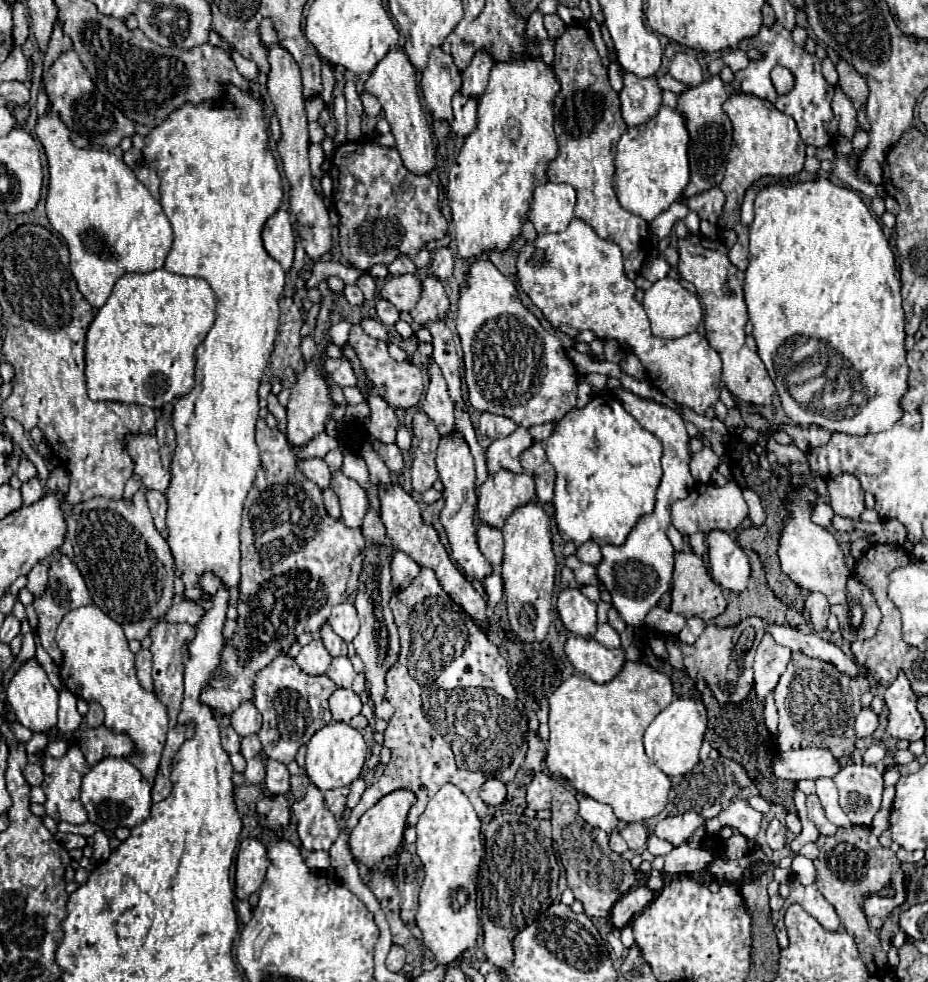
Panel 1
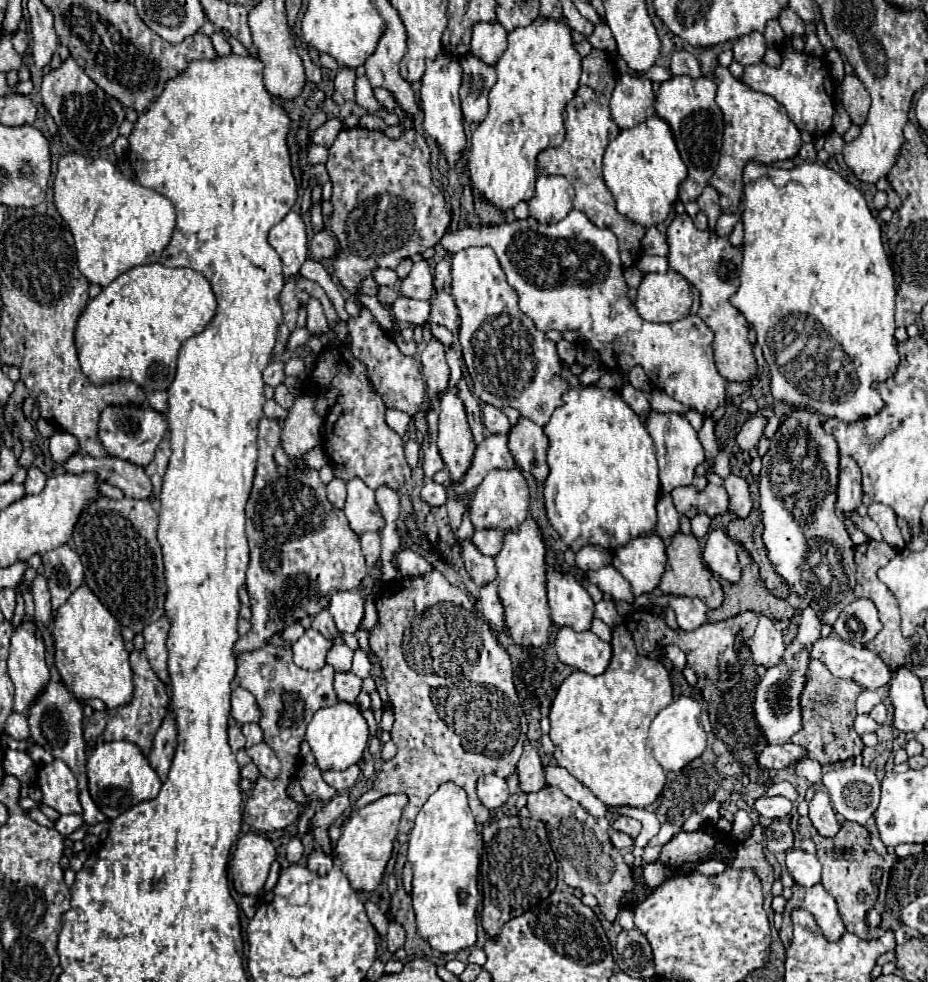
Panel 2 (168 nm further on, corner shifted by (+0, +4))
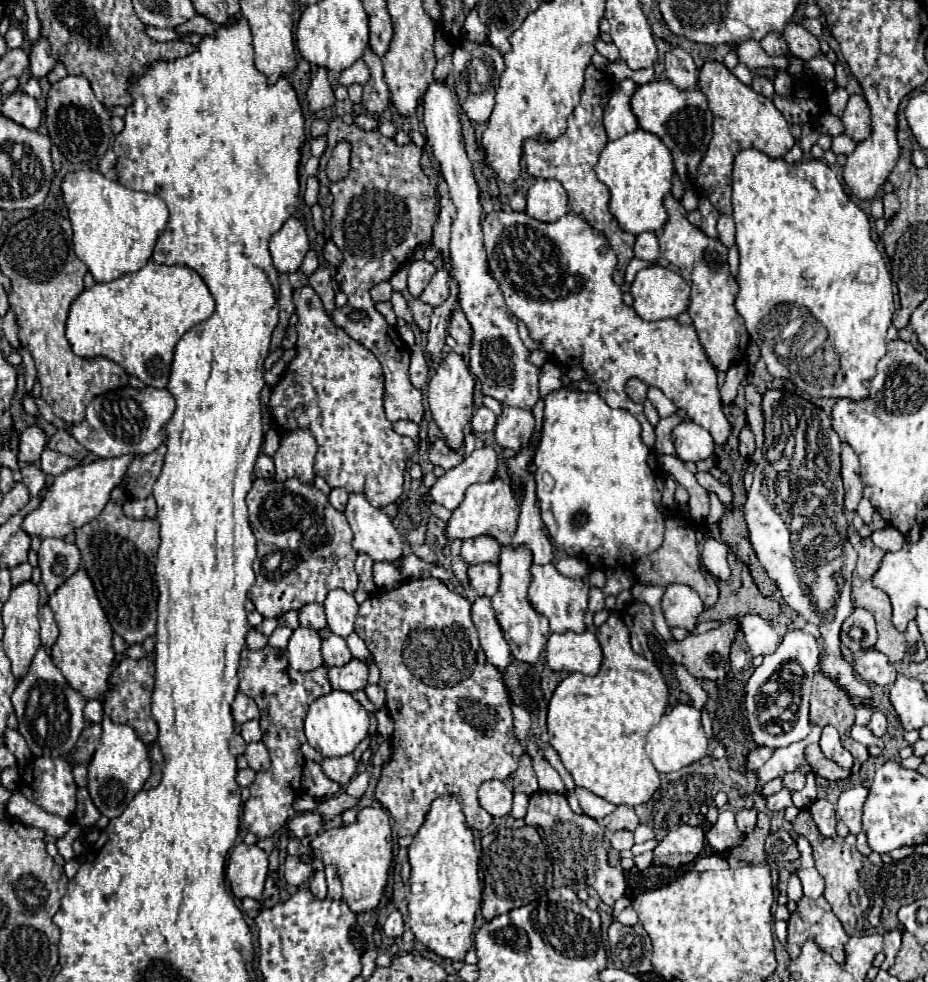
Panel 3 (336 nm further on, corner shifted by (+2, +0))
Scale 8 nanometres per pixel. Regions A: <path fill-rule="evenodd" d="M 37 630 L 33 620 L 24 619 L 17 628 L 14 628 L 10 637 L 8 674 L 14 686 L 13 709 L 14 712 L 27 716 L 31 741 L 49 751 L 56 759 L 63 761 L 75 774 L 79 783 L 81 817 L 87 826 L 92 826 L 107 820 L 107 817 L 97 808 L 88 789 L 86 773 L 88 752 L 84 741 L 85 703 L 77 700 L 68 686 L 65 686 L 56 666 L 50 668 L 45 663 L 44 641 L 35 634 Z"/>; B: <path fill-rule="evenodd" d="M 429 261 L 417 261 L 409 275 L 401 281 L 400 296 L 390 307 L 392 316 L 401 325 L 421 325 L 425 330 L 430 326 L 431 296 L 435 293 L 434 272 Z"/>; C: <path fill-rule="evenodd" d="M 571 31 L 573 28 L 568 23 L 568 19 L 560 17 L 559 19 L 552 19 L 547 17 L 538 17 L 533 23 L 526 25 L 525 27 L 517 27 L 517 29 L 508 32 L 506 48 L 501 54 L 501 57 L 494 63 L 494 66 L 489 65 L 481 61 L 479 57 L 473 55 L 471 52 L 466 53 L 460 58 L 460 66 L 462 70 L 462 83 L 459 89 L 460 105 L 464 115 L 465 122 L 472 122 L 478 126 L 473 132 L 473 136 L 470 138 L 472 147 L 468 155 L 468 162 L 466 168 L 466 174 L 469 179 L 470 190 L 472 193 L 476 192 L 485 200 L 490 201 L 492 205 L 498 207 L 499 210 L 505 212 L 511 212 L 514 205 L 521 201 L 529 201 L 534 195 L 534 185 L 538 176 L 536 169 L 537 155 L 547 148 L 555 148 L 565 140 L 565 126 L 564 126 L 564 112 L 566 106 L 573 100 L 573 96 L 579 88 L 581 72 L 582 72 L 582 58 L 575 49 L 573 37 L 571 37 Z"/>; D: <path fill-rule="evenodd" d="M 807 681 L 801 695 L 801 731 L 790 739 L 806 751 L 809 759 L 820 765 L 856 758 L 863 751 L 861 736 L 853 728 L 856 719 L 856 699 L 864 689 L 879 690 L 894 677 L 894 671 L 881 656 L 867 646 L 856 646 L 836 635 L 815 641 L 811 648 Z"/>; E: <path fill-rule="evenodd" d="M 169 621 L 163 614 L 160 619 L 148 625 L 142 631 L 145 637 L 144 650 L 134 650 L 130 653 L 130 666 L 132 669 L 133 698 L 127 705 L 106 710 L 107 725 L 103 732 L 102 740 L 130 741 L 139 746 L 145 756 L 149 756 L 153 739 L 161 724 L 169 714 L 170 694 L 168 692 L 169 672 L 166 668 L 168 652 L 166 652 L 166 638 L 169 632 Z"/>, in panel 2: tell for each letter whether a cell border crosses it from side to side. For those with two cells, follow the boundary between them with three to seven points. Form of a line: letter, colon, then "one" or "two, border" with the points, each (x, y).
A: two, border (50, 668), (48, 680), (34, 695), (25, 712), (26, 714)
B: two, border (400, 294), (411, 298), (429, 300)
C: two, border (494, 65), (496, 78), (487, 95), (488, 110), (478, 124)
D: two, border (811, 658), (820, 660), (836, 676), (852, 679), (864, 688)
E: two, border (144, 650), (144, 655), (152, 670), (167, 684)

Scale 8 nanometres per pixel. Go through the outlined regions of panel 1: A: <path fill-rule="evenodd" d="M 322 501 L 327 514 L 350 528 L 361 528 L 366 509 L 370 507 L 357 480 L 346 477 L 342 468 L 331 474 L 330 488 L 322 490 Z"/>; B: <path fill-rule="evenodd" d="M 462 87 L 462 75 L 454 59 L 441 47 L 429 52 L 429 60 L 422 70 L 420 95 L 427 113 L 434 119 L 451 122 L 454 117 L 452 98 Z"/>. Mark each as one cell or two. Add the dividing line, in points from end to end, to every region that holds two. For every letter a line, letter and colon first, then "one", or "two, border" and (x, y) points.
A: two, border (329, 488), (338, 498), (340, 519)
B: one

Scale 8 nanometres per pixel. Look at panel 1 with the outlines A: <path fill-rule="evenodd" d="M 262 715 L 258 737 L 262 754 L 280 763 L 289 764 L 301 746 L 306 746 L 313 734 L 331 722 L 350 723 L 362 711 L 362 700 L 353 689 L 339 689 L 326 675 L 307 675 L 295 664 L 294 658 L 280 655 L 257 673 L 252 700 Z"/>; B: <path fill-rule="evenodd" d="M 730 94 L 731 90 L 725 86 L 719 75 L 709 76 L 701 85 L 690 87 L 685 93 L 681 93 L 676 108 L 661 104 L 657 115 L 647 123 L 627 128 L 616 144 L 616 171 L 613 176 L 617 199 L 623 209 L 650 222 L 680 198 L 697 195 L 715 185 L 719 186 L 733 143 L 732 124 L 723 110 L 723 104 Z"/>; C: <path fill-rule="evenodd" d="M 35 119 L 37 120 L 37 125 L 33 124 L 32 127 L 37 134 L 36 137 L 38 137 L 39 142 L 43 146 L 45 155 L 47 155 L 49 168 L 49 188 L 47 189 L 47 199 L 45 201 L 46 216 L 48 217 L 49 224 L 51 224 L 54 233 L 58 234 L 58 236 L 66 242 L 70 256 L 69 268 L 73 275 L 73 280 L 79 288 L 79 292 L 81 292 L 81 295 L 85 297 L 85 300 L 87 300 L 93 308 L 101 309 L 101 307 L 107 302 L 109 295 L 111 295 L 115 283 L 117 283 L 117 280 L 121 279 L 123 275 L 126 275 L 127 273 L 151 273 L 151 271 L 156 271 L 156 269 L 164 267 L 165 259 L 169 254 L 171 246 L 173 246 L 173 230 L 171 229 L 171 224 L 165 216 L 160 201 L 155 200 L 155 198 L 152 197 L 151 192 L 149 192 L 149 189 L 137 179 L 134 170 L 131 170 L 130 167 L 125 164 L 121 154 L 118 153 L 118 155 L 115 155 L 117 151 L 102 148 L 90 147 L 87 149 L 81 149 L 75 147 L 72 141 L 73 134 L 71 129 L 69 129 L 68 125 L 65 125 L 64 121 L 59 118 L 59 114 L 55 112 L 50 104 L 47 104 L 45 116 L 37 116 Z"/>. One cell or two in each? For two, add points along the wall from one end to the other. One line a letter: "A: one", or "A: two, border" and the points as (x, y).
A: two, border (336, 688), (327, 699), (332, 721)
B: two, border (675, 108), (686, 119), (689, 138), (687, 145), (689, 179), (682, 194), (683, 196)
C: one

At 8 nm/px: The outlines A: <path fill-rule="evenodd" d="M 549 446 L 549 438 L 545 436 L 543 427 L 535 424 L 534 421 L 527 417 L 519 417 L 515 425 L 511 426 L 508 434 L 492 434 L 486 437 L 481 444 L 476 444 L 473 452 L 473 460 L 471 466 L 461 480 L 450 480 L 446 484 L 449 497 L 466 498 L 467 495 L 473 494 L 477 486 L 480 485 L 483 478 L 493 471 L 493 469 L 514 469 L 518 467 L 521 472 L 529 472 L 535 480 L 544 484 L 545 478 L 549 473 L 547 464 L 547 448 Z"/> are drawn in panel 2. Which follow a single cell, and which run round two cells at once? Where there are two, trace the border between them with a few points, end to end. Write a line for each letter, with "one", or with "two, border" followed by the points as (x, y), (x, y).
A: two, border (508, 434), (508, 450), (516, 465)

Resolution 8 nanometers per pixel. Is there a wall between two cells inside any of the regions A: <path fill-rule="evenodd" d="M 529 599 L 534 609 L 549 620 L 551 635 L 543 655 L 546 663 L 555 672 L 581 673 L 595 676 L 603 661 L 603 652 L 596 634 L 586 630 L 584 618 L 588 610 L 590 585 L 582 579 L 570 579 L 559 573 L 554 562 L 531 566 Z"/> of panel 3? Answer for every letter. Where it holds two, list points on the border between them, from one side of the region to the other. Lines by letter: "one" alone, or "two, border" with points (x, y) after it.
A: two, border (586, 630), (583, 632), (572, 630), (551, 632)

